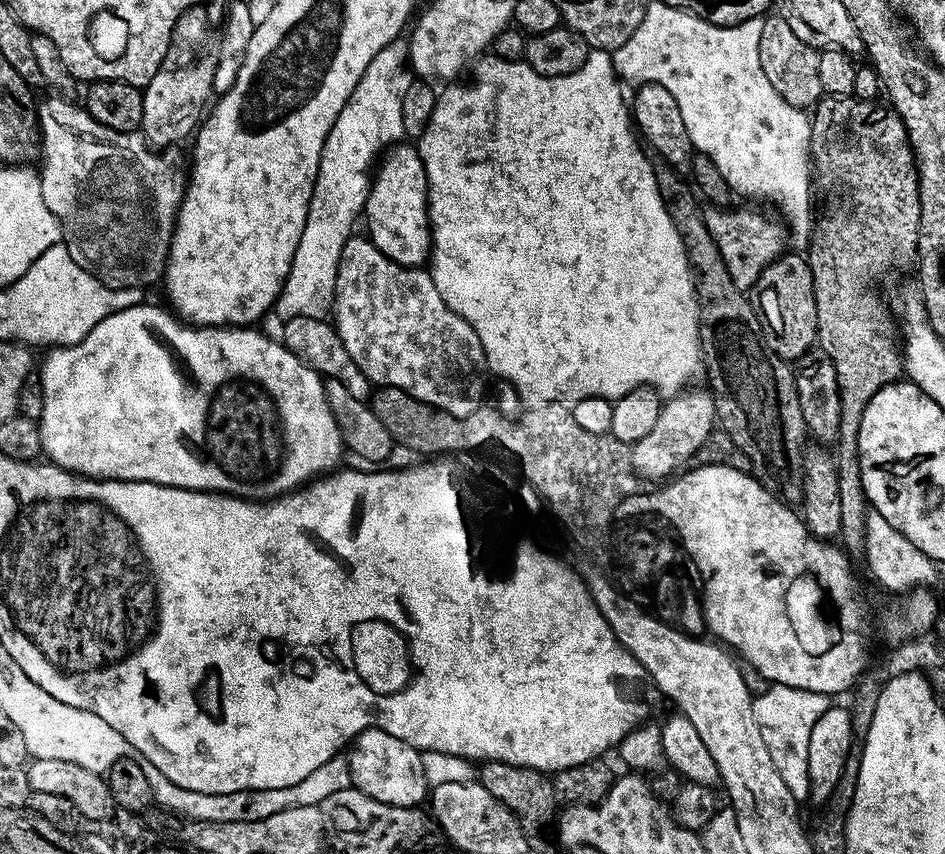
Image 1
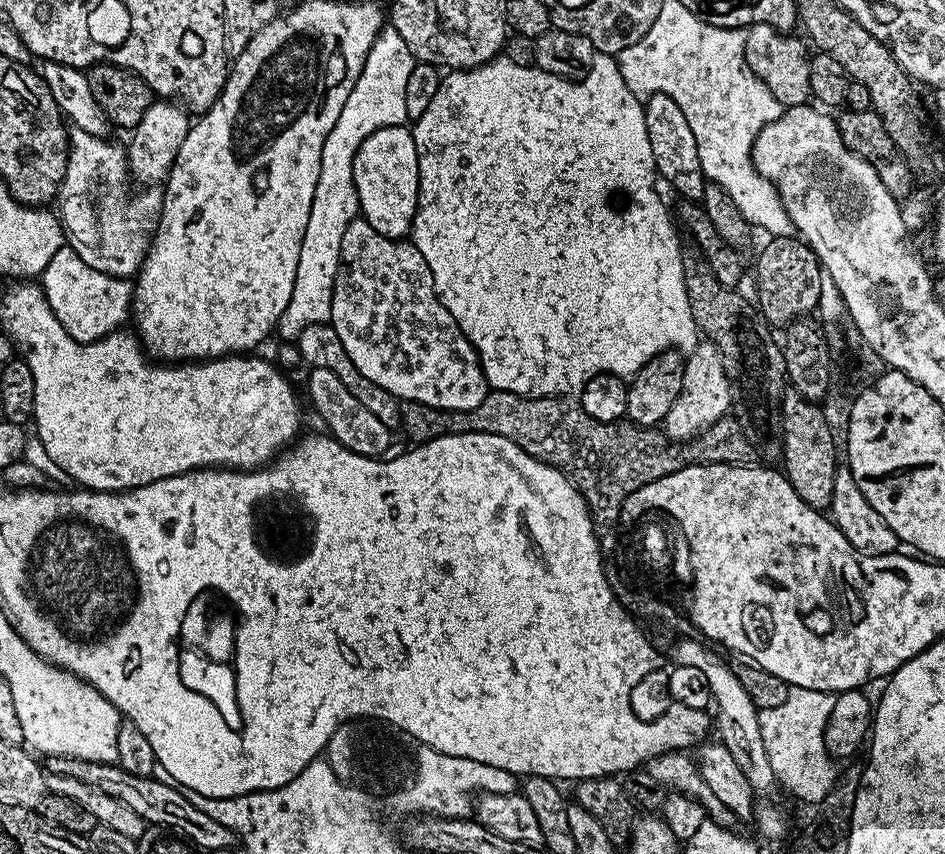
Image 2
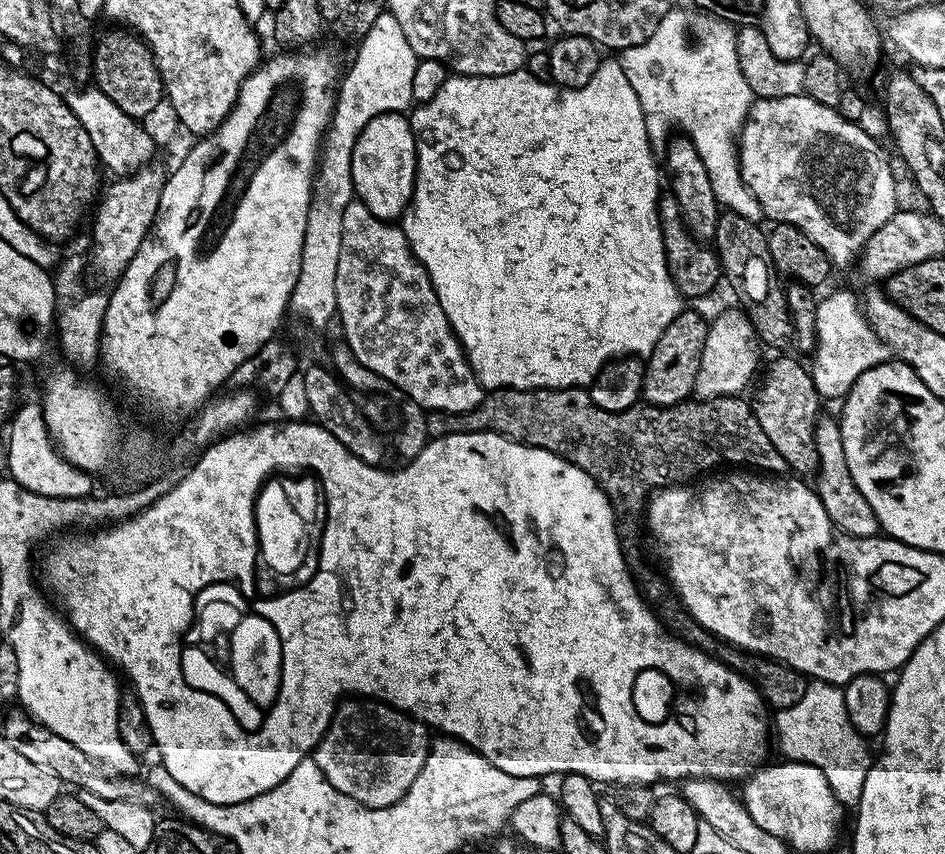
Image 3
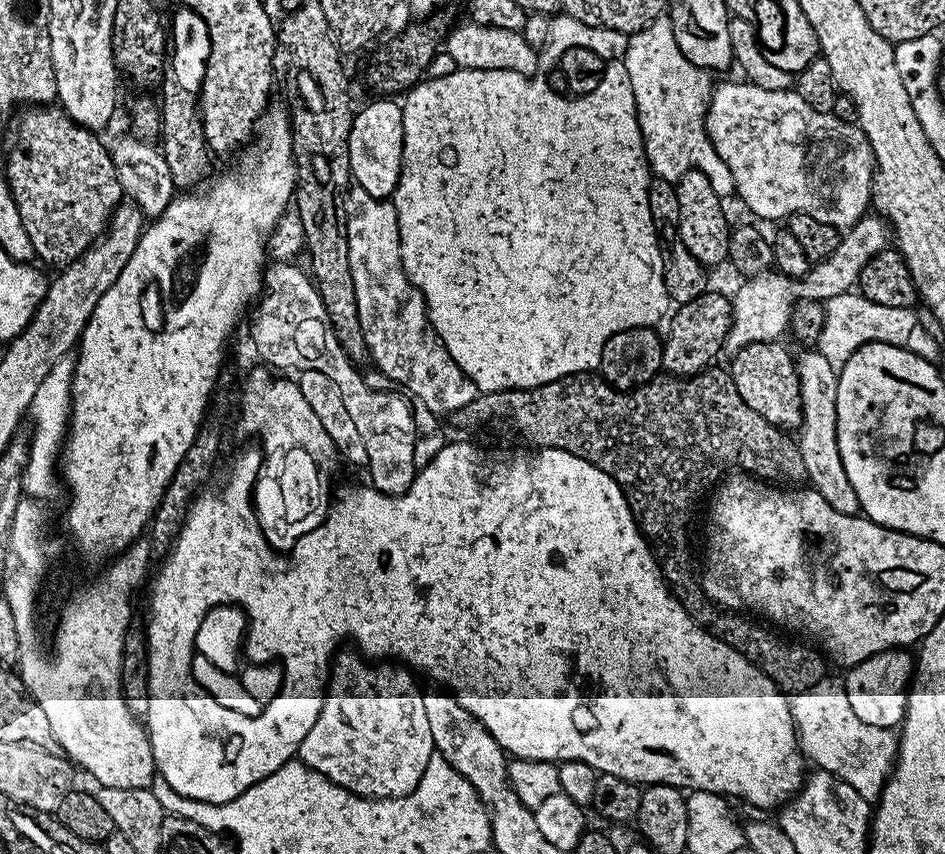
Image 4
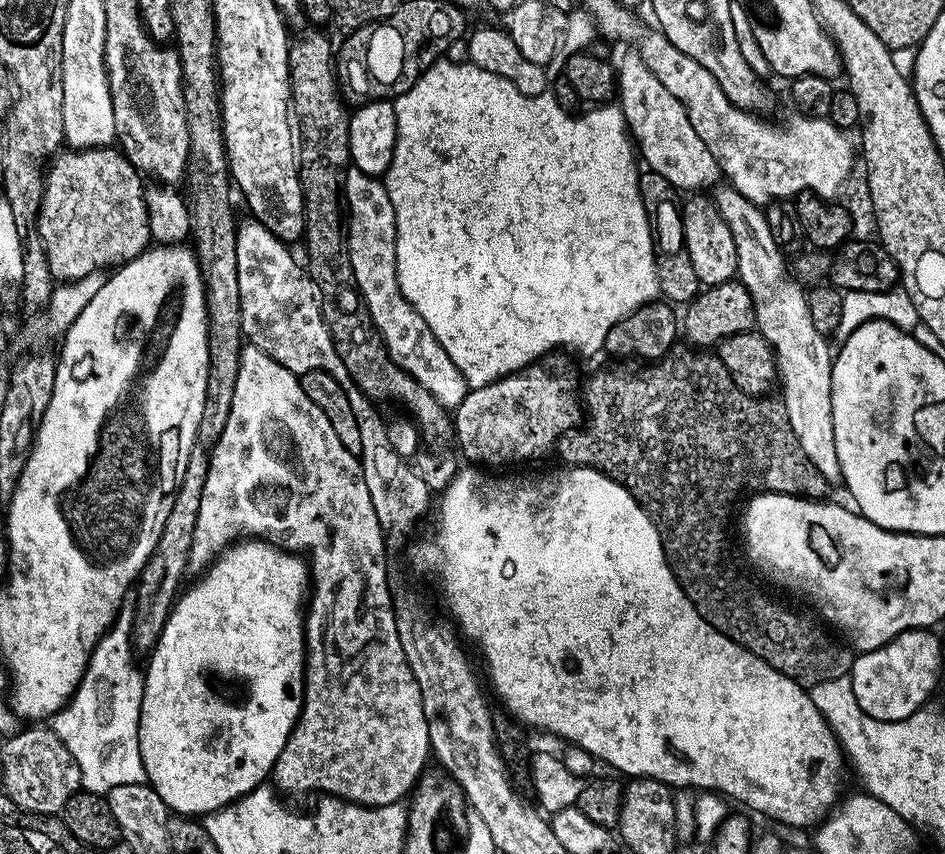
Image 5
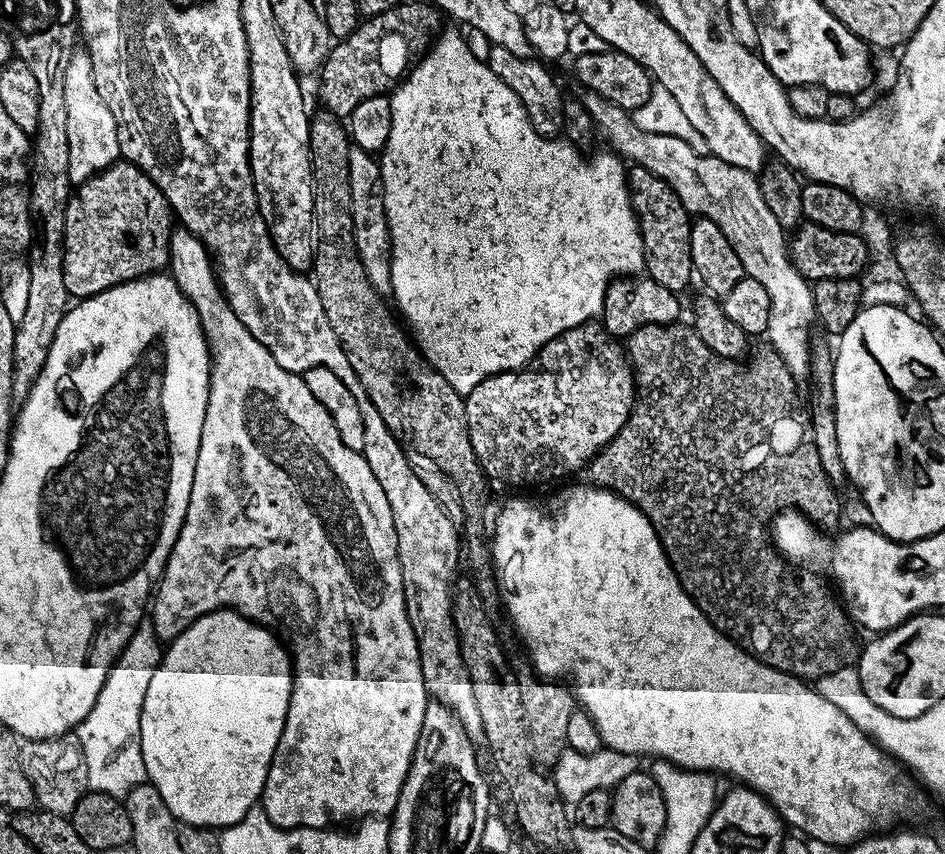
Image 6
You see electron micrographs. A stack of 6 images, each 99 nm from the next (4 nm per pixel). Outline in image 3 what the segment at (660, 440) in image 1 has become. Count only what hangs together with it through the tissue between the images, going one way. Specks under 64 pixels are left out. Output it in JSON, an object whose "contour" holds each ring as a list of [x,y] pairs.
{"contour":[[[724,312],[716,321],[713,319],[708,325],[700,369],[696,375],[695,395],[700,398],[740,396],[743,388],[751,382],[752,375],[753,380],[757,375],[756,363],[760,356],[756,353],[756,339],[756,326],[748,312]]]}

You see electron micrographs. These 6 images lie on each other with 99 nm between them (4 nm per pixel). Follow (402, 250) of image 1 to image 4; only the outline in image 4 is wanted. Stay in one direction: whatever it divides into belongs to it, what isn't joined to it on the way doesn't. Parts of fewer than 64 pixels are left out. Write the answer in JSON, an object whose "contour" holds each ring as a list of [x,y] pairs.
{"contour":[[[376,98],[364,109],[357,111],[352,118],[348,145],[350,146],[350,166],[355,187],[366,190],[379,200],[386,200],[395,192],[402,170],[402,134],[403,107],[392,98]]]}

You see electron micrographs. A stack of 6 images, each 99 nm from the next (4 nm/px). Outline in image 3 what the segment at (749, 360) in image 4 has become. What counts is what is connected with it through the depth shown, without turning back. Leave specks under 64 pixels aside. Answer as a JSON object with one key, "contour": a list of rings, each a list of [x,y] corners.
{"contour":[[[784,356],[776,360],[759,377],[760,389],[754,399],[754,411],[766,438],[774,442],[778,454],[782,454],[785,465],[793,468],[795,475],[808,478],[818,468],[818,446],[816,445],[816,423],[822,418],[820,405],[822,399],[815,382],[812,380],[811,371],[803,368],[796,360]]]}

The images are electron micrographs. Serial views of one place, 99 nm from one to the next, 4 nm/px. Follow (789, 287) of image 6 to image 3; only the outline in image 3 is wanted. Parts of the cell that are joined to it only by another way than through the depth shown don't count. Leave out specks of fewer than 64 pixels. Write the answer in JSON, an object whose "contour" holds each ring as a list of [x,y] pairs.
{"contour":[[[821,418],[816,423],[816,445],[818,446],[818,468],[814,473],[814,487],[820,495],[826,514],[847,536],[877,535],[881,531],[881,526],[876,520],[874,510],[870,502],[862,498],[862,490],[854,486],[854,478],[850,478],[850,466],[846,466],[846,450],[842,450],[842,430],[839,419]]]}

